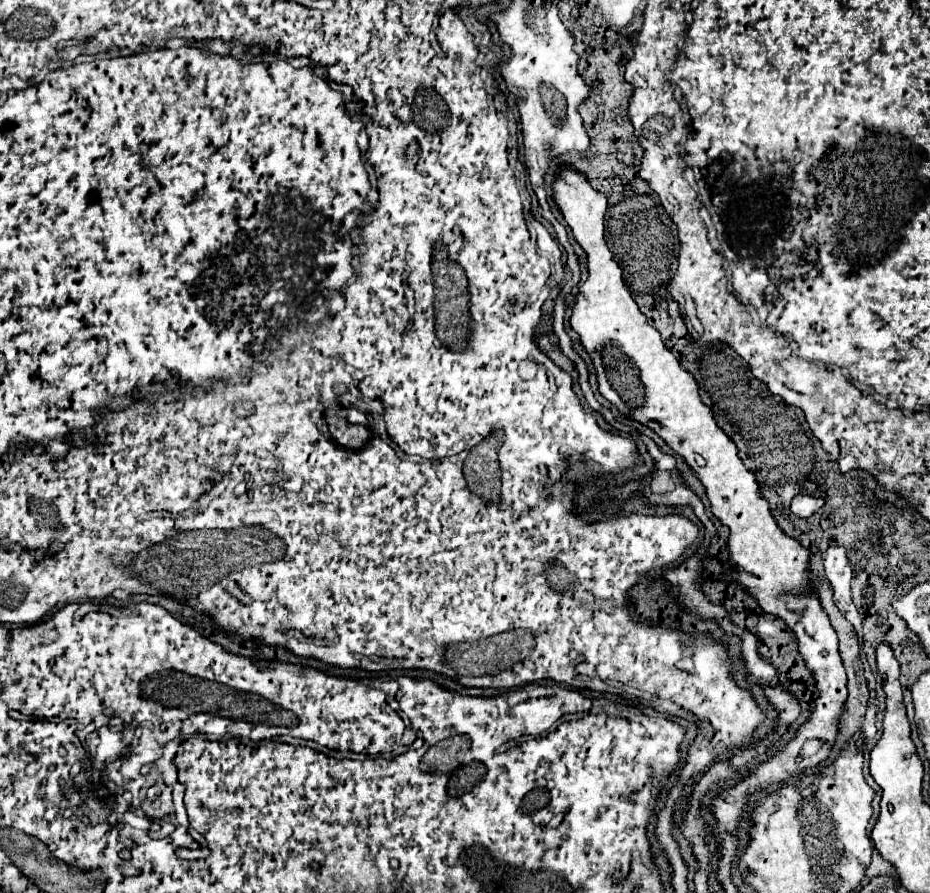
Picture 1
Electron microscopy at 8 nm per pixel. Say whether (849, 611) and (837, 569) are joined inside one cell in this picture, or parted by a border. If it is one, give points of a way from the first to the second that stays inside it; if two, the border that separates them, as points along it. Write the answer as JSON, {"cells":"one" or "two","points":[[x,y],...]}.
{"cells":"one","points":[[835,578]]}

